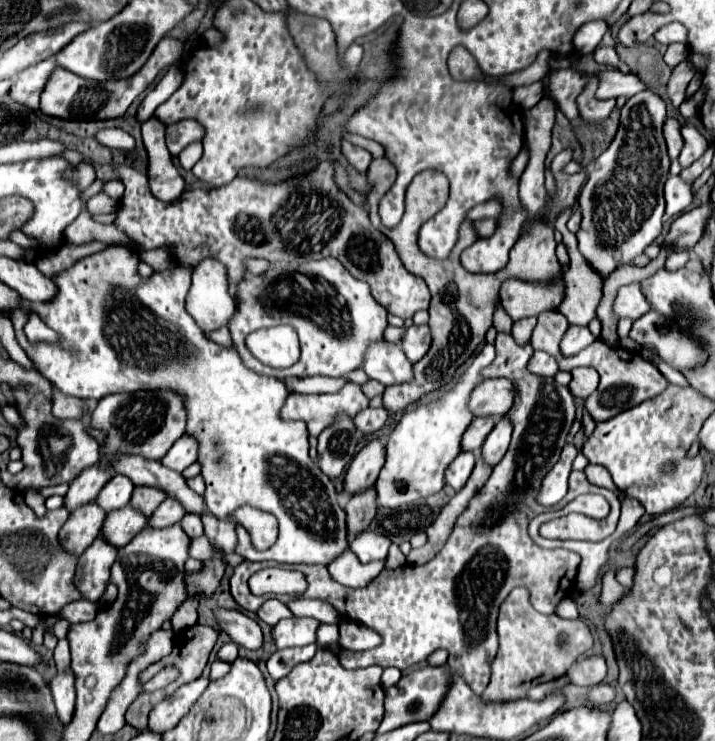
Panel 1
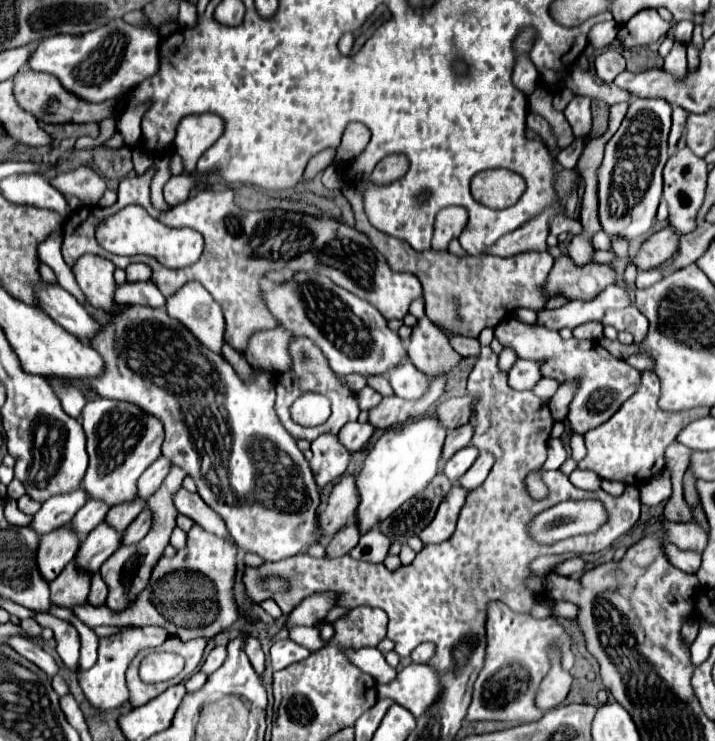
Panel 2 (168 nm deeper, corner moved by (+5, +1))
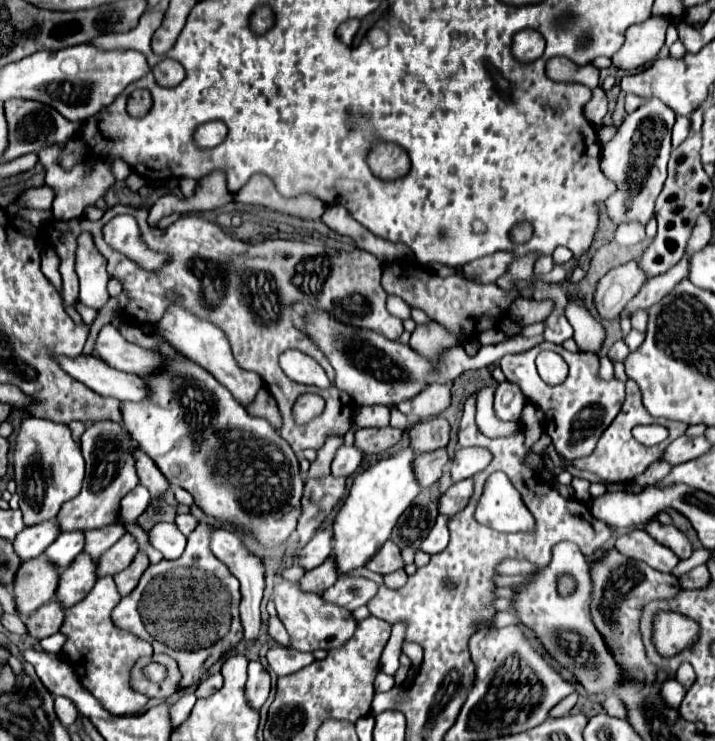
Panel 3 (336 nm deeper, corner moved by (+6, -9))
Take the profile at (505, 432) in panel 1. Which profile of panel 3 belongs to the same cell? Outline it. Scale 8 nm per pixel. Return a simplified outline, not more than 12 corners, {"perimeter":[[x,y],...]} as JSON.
{"perimeter":[[473,479],[453,483],[439,499],[439,513],[453,517],[467,505]]}

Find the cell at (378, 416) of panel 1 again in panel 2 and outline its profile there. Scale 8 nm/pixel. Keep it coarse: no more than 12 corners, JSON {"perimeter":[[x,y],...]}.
{"perimeter":[[352,421],[340,429],[338,439],[350,453],[360,451],[374,427]]}

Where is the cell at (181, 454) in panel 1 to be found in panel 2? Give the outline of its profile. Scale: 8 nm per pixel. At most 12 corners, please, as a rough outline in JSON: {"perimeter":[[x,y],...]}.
{"perimeter":[[156,459],[138,479],[138,495],[148,499],[168,475],[172,461]]}

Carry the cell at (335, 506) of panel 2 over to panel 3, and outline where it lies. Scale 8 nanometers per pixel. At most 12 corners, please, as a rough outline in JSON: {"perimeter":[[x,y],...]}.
{"perimeter":[[317,531],[297,555],[303,571],[329,557],[331,531]]}

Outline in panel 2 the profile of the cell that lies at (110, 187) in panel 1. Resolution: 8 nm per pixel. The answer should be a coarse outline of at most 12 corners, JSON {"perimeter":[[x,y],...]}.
{"perimeter":[[90,167],[60,173],[50,183],[84,205],[98,205],[106,179]]}

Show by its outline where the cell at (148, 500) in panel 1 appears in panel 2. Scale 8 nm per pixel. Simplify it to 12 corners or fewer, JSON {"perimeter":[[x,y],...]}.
{"perimeter":[[136,497],[132,505],[114,505],[106,523],[124,531],[144,511],[146,499]]}

